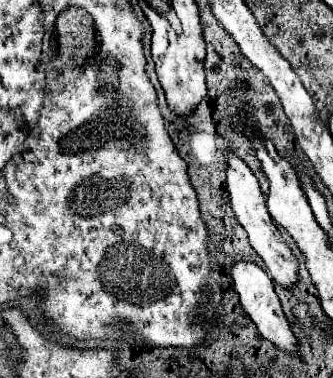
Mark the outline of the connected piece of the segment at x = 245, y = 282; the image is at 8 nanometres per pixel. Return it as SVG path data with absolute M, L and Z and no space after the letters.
M237 263L233 265L231 269L231 279L233 279L233 285L235 285L235 291L239 293L239 299L241 299L241 307L245 309L245 313L251 317L251 321L257 325L259 333L269 339L271 343L275 343L279 349L283 349L285 353L289 353L291 357L297 355L299 351L299 343L291 331L291 325L281 309L281 303L279 303L279 297L275 293L275 287L273 287L273 281L269 279L269 275L257 267L255 263Z

